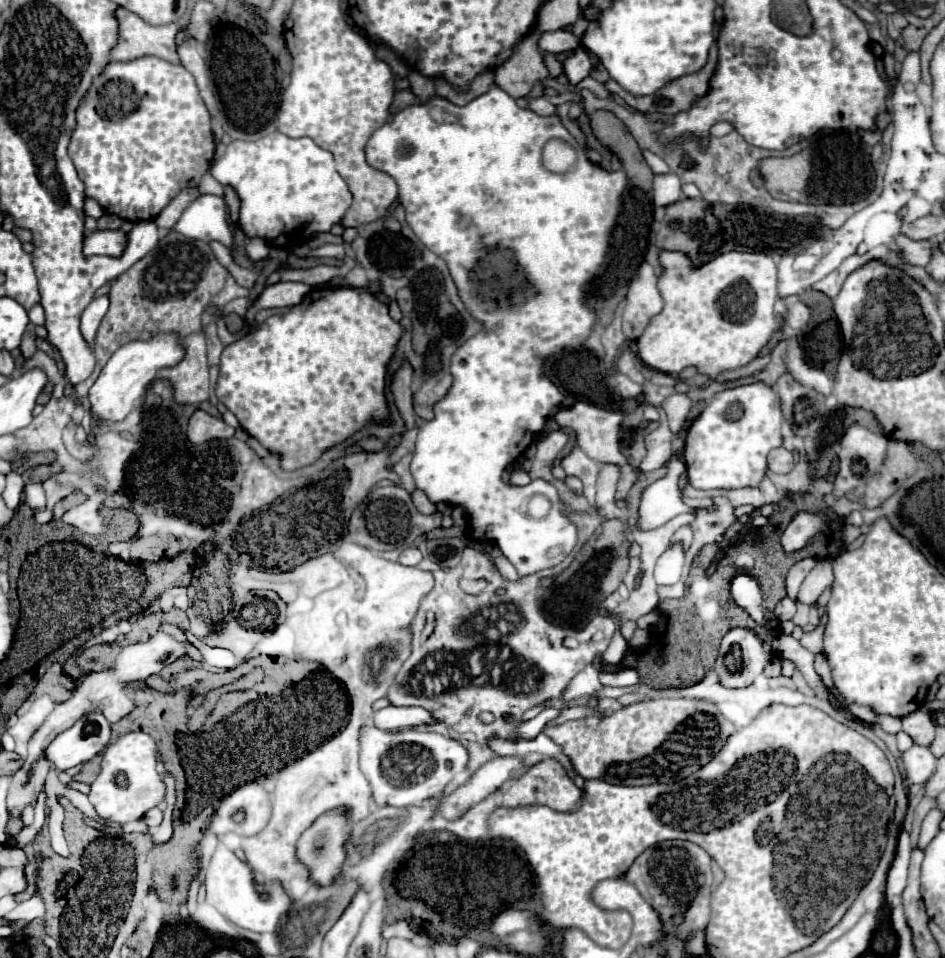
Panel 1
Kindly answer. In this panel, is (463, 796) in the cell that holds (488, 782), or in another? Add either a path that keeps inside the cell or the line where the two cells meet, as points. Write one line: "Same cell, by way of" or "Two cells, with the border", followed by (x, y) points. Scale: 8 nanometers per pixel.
Same cell, by way of (476, 788)

